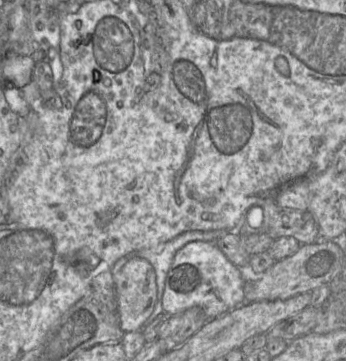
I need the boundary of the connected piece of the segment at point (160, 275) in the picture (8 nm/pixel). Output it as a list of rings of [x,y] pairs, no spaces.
[[[229,230],[188,231],[156,248],[142,250],[136,254],[132,254],[147,260],[153,267],[156,276],[157,301],[154,311],[147,322],[152,322],[158,315],[164,312],[162,297],[165,281],[176,252],[189,242],[214,242],[217,238],[223,237],[228,232]]]

